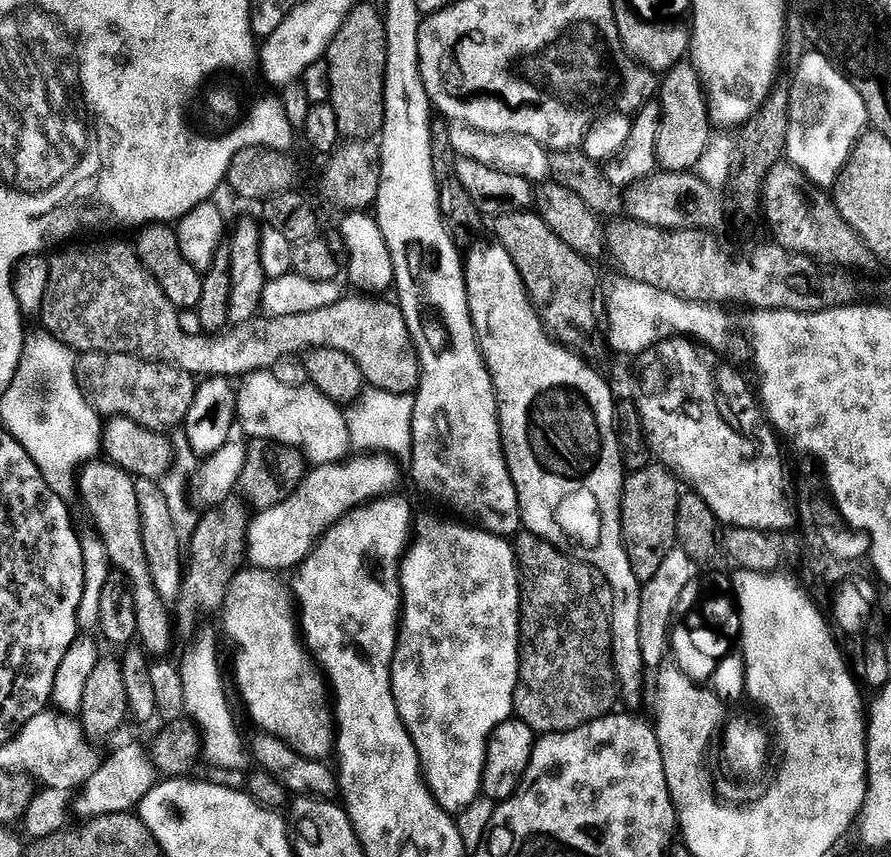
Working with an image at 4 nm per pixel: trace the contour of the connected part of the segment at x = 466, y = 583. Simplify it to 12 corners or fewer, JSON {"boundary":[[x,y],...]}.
{"boundary":[[424,516],[393,698],[449,814],[516,706],[515,547]]}

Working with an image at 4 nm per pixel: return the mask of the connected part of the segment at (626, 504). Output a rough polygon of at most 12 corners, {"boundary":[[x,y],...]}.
{"boundary":[[659,463],[624,482],[624,543],[641,582],[678,547],[682,484]]}

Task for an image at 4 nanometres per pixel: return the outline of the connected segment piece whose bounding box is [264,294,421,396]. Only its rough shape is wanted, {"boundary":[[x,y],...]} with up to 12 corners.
{"boundary":[[349,295],[264,324],[264,370],[314,348],[358,362],[373,389],[420,386],[399,306]]}

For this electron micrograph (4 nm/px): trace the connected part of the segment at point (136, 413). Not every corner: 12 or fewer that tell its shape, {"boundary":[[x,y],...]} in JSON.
{"boundary":[[85,352],[76,381],[101,417],[163,433],[189,419],[197,377]]}

